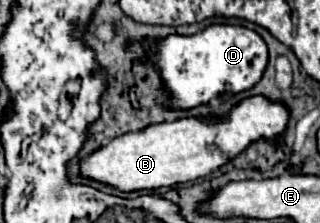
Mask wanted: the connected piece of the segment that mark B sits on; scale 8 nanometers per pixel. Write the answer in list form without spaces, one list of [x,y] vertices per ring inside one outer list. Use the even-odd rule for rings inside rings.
[[[252,96],[232,108],[226,120],[212,118],[204,122],[198,118],[182,118],[118,136],[80,160],[80,176],[102,182],[120,192],[168,188],[208,176],[258,138],[276,140],[286,124],[288,108],[284,104],[268,102],[264,96]]]

